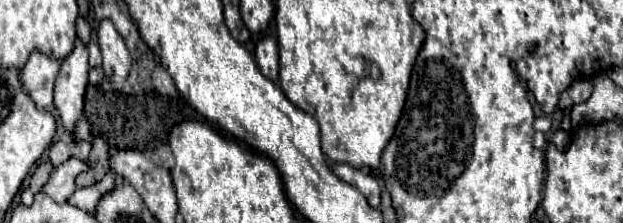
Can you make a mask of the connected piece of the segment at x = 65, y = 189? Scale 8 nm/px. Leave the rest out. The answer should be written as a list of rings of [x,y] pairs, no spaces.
[[[70,157],[66,163],[52,171],[48,183],[44,185],[44,193],[50,195],[54,201],[66,201],[76,189],[74,179],[84,171],[88,171],[88,163],[78,157]]]

